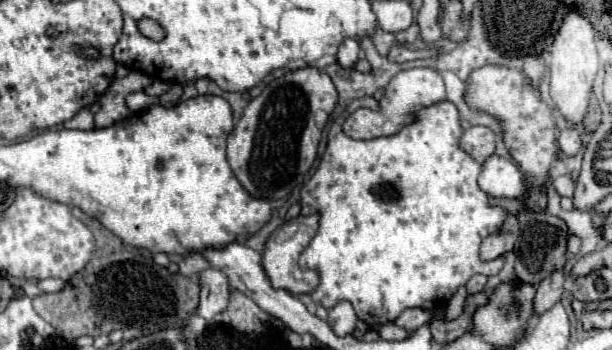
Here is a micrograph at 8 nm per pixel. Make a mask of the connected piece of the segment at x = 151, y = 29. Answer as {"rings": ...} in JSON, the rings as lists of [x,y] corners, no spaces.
{"rings":[[[143,19],[143,21],[139,23],[139,29],[141,29],[143,35],[147,35],[147,37],[151,37],[151,39],[155,39],[155,41],[163,39],[163,29],[159,27],[159,23],[155,23],[155,21],[151,21],[151,19]]]}

